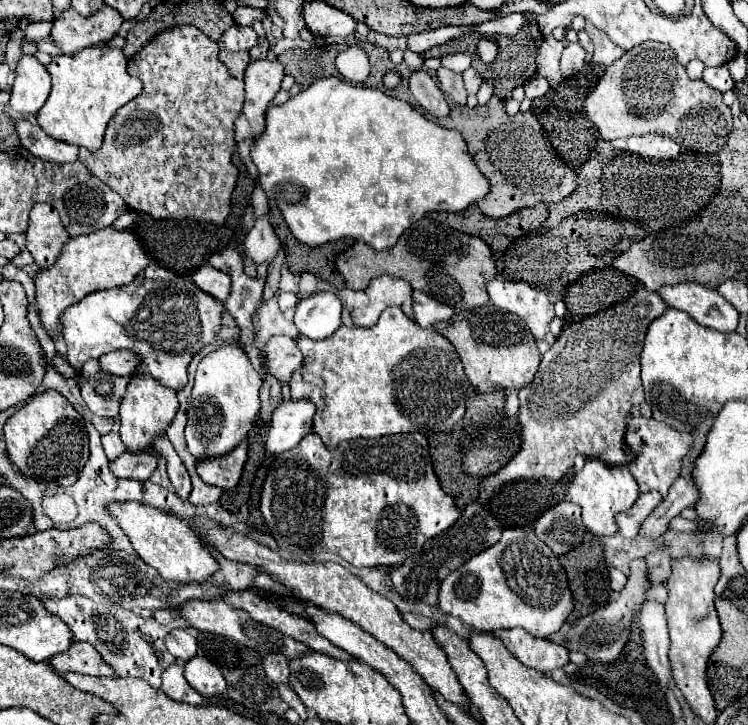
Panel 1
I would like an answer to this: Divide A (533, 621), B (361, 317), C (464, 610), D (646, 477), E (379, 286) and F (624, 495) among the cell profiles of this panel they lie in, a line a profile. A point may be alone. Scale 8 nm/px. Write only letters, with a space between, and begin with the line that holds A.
A C
B E
D
F

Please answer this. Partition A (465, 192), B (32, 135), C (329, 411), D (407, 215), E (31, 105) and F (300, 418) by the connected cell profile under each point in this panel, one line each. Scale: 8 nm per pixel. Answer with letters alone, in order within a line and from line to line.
A D
B
C
E
F

